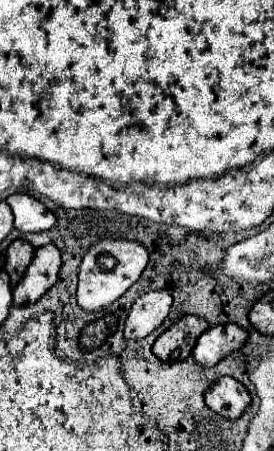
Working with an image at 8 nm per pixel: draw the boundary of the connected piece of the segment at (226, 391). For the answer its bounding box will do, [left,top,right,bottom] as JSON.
[204,377,250,419]

